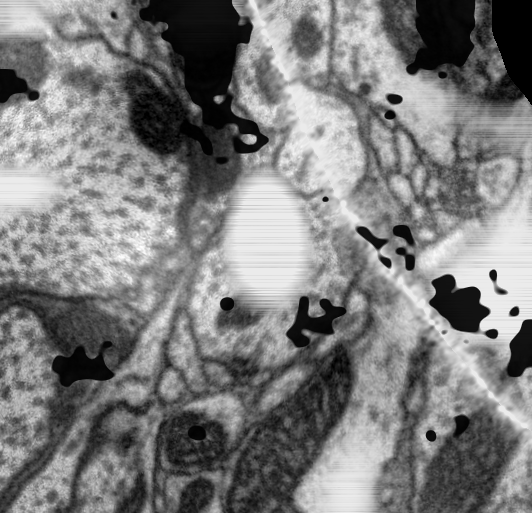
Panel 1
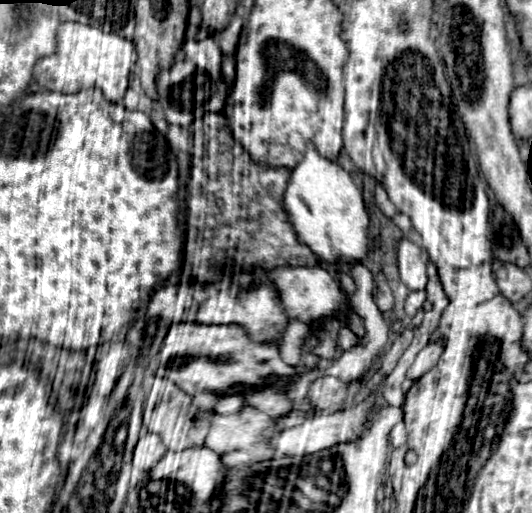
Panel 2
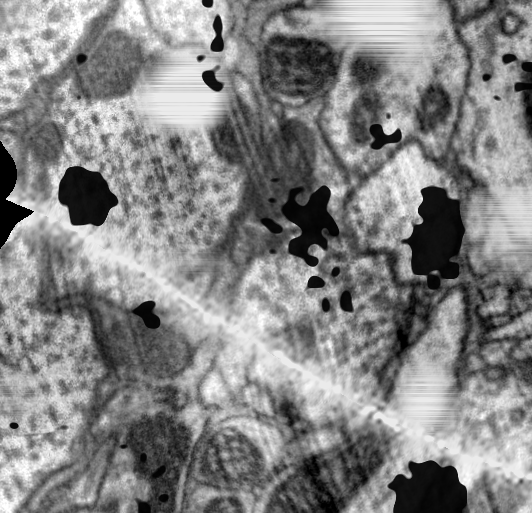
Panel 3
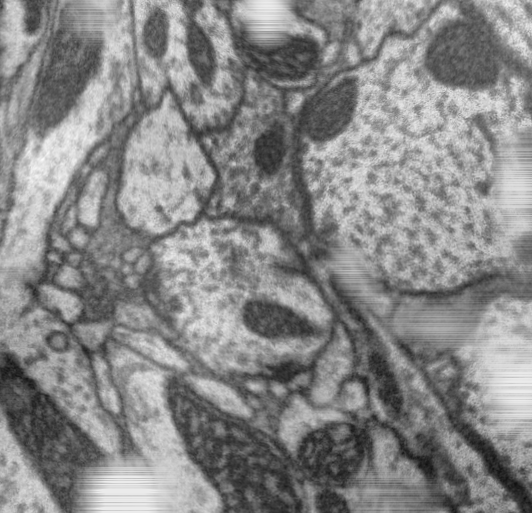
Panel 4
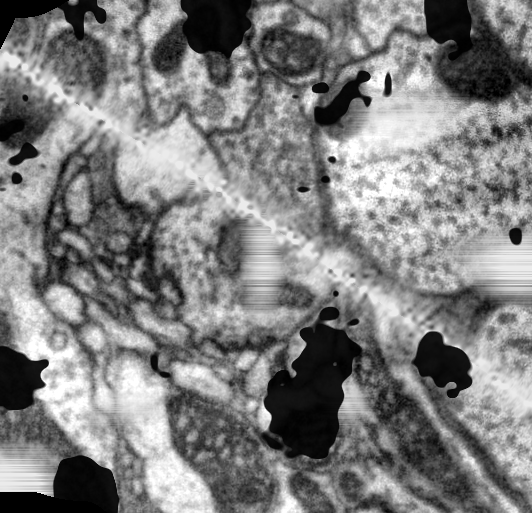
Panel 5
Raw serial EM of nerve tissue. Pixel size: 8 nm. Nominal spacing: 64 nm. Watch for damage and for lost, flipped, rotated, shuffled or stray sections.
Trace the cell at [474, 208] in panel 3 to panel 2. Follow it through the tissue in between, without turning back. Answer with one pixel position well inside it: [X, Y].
[411, 259]

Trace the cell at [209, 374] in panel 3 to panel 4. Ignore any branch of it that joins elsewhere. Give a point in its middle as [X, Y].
[352, 399]

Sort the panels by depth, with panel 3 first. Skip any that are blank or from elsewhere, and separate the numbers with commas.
3, 1, 4, 5, 2

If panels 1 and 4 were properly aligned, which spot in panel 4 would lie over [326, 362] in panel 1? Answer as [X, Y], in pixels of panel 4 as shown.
[188, 382]

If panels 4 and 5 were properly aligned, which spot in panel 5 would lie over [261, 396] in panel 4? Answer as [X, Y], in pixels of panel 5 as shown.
[245, 375]

